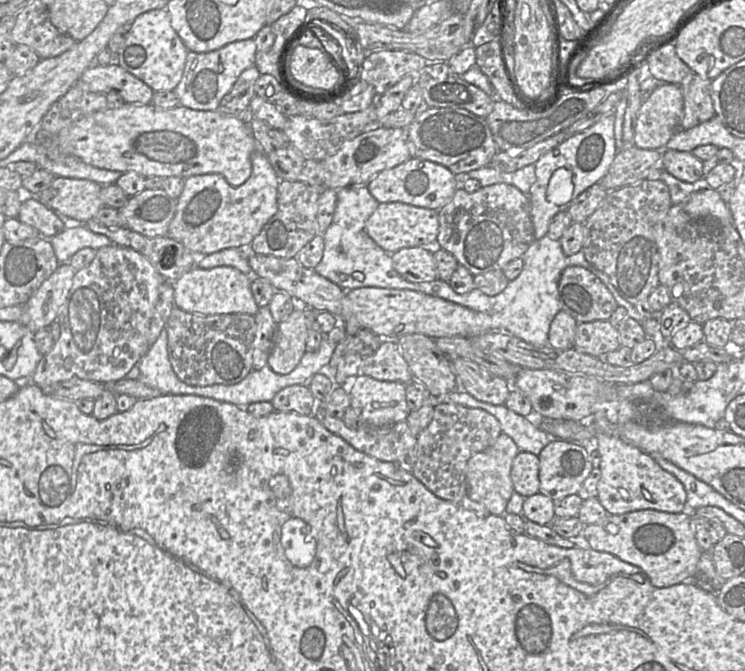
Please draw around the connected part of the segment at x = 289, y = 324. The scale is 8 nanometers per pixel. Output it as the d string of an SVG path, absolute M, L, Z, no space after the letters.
M297 305L289 317L277 324L267 365L278 374L289 374L306 352L308 328L304 308Z

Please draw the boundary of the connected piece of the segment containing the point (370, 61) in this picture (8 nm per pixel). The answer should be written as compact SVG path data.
M375 50L367 52L359 79L373 86L377 99L405 75L417 75L427 63L425 58L414 52Z

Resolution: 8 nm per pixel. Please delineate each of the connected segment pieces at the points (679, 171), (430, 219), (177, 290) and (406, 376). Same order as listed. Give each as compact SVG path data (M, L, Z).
M672 149L661 150L662 168L675 178L695 183L705 177L705 163L691 152Z
M400 202L380 203L367 219L365 231L378 246L389 254L403 248L436 247L439 232L438 210L415 207Z
M194 266L178 280L171 281L174 289L174 306L200 315L244 313L255 315L257 305L251 291L251 276L231 266L202 269Z
M383 339L374 354L363 357L359 374L404 384L413 380L413 375L402 356L397 340L392 339Z

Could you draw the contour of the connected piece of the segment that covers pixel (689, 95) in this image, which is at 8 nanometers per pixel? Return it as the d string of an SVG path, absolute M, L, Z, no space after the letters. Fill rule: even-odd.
M691 73L679 86L684 98L684 113L680 129L693 128L716 116L711 96L711 80Z

